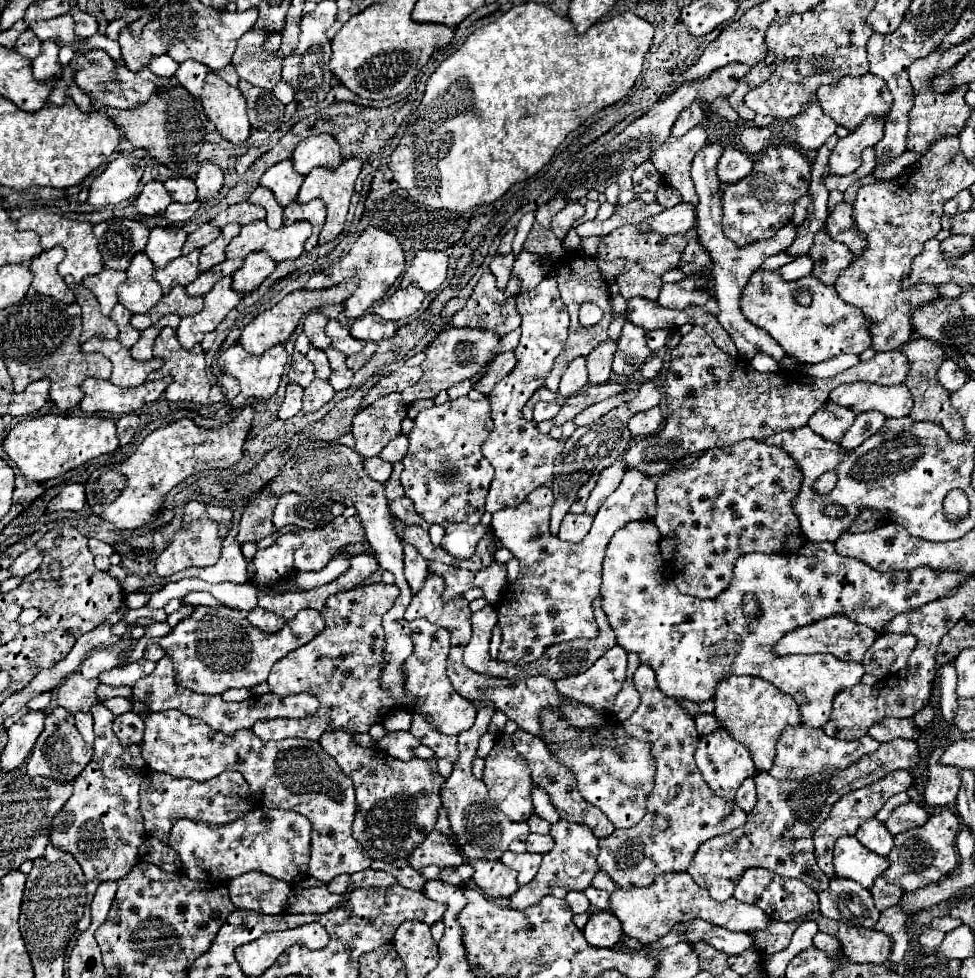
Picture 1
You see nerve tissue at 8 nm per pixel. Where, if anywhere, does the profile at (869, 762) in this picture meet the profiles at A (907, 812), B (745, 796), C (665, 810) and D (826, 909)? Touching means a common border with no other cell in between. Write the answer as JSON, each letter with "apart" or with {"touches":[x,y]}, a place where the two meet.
{"A":"apart","B":{"touches":[755,795]},"C":{"touches":[716,836]},"D":{"touches":[826,888]}}

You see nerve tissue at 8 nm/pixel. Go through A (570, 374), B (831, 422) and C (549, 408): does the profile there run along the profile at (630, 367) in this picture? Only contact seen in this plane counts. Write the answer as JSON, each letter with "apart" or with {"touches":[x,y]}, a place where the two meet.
{"A":"apart","B":"apart","C":"apart"}

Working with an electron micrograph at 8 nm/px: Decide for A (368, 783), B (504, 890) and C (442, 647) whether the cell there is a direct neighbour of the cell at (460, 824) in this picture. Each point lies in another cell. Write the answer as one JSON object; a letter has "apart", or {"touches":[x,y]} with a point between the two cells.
{"A":{"touches":[440,790]},"B":{"touches":[482,857]},"C":{"touches":[471,725]}}

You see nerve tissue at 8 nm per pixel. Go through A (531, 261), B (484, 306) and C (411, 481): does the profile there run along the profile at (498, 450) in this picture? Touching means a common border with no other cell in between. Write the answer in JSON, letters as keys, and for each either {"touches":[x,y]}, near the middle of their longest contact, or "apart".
{"A":{"touches":[535,287]},"B":{"touches":[518,311]},"C":{"touches":[484,456]}}

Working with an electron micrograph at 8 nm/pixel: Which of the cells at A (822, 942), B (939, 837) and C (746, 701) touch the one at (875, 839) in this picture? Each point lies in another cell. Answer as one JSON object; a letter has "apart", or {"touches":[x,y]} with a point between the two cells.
{"A":"apart","B":{"touches":[892,846]},"C":"apart"}

